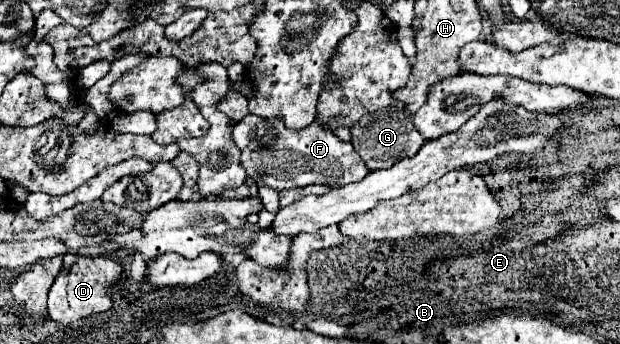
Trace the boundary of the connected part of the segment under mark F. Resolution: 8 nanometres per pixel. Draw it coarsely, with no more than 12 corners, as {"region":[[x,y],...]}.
{"region":[[248,114],[234,124],[242,166],[286,190],[358,182],[350,142],[314,122],[290,130]]}

